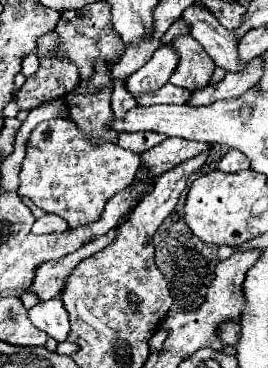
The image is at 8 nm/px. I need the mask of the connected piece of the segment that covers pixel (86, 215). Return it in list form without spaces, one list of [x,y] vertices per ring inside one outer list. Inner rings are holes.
[[[52,118],[38,124],[28,142],[20,168],[20,198],[32,200],[44,212],[58,214],[70,228],[92,224],[100,218],[106,202],[134,182],[140,156],[112,142],[88,140],[72,120]]]

